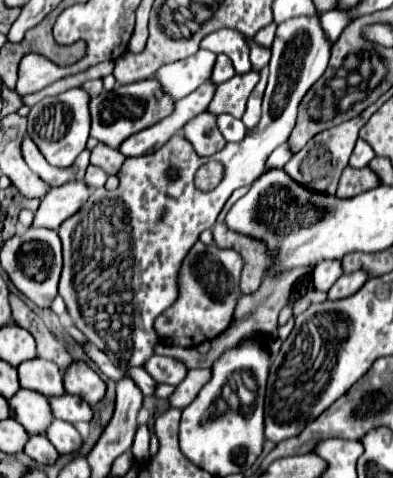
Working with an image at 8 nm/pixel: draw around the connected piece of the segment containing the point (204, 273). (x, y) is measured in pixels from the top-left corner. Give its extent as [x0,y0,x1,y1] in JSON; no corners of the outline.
[155,241,241,347]

